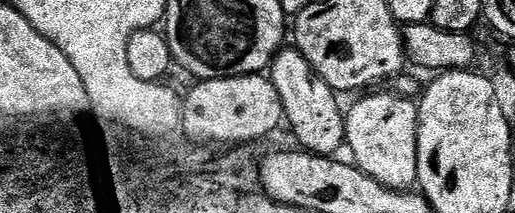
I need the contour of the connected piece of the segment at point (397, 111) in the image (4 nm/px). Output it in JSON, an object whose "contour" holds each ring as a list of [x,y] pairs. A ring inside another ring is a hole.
{"contour":[[[391,94],[391,96],[366,96],[363,100],[355,102],[351,108],[345,113],[346,117],[346,142],[345,147],[350,148],[350,152],[353,163],[362,171],[364,174],[368,174],[368,178],[374,178],[376,182],[380,182],[380,186],[385,188],[391,188],[397,192],[408,192],[411,191],[417,185],[418,182],[418,105],[413,99],[405,96],[399,96],[397,94]]]}

